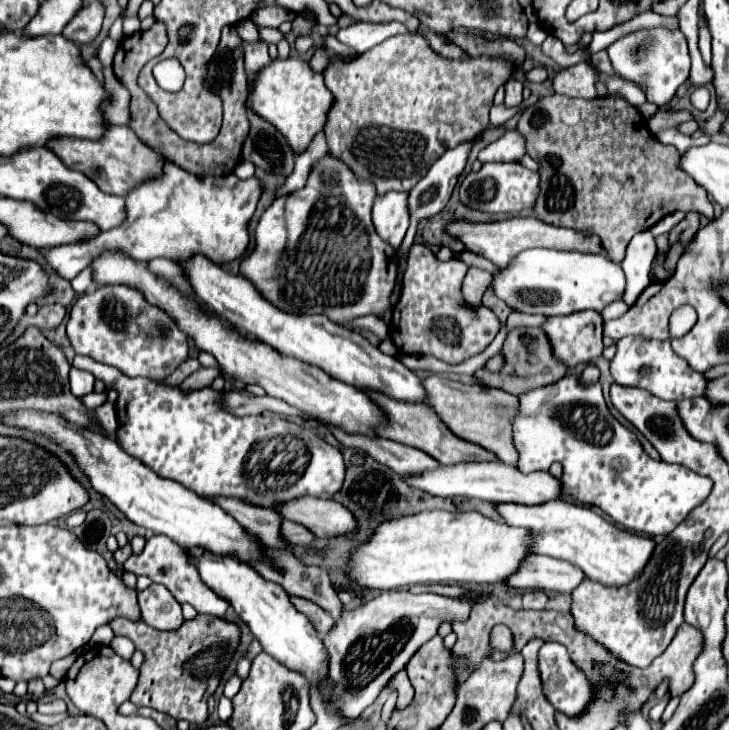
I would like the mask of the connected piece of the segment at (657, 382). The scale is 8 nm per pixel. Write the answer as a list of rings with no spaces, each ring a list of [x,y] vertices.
[[[623,337],[617,341],[617,353],[611,361],[613,381],[623,387],[639,387],[667,401],[681,401],[703,395],[707,379],[673,353],[669,341],[649,341],[643,337]]]

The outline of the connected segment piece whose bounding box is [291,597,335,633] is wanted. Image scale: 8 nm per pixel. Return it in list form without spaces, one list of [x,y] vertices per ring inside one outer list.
[[[291,597],[291,603],[293,603],[293,607],[295,607],[297,611],[301,611],[303,615],[307,615],[307,617],[311,619],[313,627],[315,627],[319,633],[331,631],[335,619],[333,619],[327,611],[323,611],[317,603],[307,601],[307,599],[303,599],[303,597]]]

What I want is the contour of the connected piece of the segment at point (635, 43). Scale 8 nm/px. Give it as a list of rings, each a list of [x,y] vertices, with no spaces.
[[[667,27],[637,29],[611,43],[605,51],[609,55],[613,71],[621,79],[627,79],[637,87],[641,87],[647,101],[655,103],[657,107],[669,103],[679,85],[685,83],[689,77],[689,49],[681,29],[667,29]]]

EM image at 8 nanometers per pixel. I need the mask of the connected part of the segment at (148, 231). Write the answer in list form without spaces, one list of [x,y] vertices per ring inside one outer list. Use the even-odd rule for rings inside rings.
[[[163,157],[163,173],[147,179],[147,183],[139,183],[127,193],[125,219],[121,225],[87,243],[51,247],[41,251],[41,255],[47,265],[67,281],[79,275],[87,263],[91,263],[91,255],[99,255],[103,249],[127,251],[127,255],[135,255],[137,259],[171,259],[171,255],[183,255],[187,259],[187,255],[199,251],[199,255],[207,255],[207,259],[221,265],[247,251],[247,223],[263,191],[265,183],[255,175],[249,179],[239,179],[233,173],[221,177],[195,177]]]

